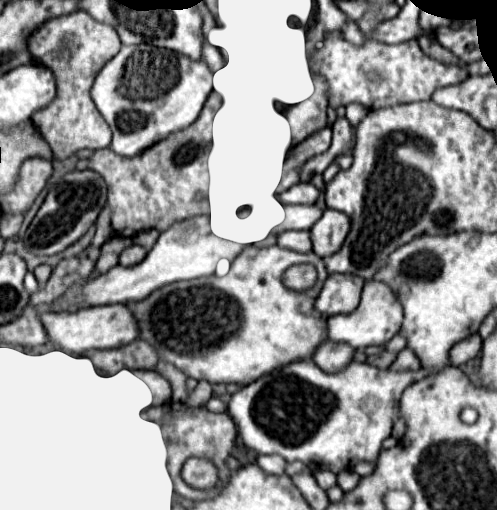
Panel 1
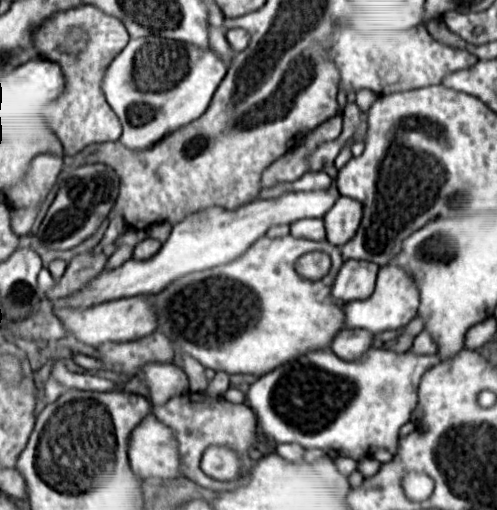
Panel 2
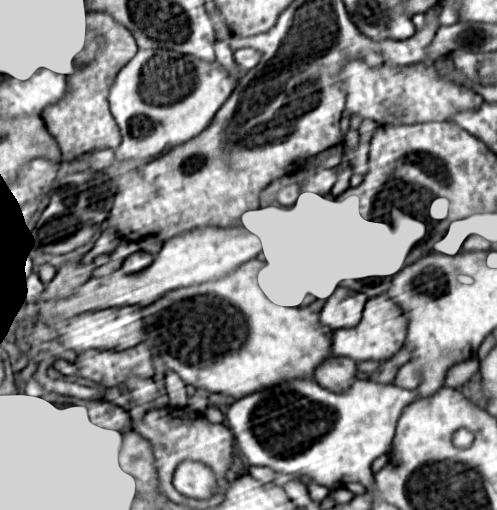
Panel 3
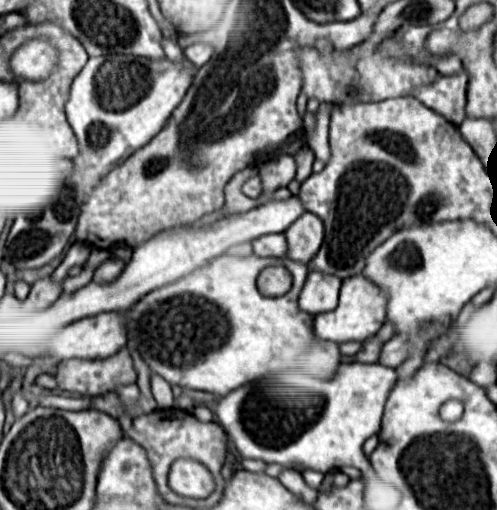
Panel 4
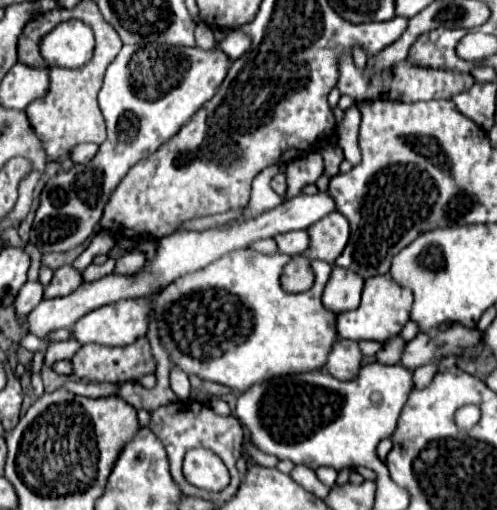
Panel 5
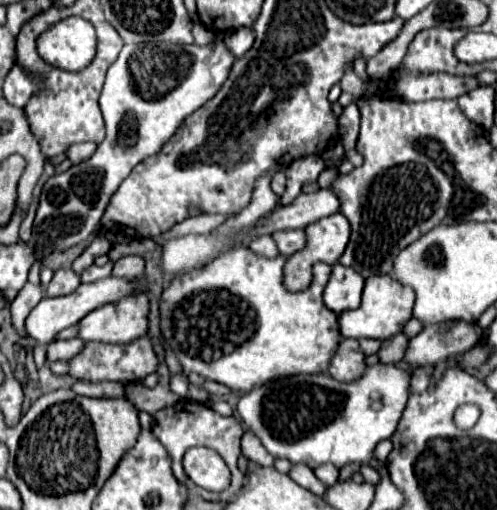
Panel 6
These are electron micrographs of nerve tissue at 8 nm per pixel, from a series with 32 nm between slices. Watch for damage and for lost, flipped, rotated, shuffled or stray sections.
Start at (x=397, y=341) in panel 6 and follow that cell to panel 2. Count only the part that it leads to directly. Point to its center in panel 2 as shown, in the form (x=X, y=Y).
(x=404, y=343)

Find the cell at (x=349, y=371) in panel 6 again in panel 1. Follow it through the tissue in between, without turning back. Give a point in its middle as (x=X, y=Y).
(x=329, y=356)

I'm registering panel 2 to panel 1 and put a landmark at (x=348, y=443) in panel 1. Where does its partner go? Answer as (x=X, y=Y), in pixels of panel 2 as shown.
(x=367, y=430)

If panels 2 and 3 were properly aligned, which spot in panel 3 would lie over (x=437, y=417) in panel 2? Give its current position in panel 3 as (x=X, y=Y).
(x=412, y=452)

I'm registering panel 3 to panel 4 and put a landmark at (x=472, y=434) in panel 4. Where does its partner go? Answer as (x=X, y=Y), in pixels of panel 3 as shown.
(x=481, y=464)

